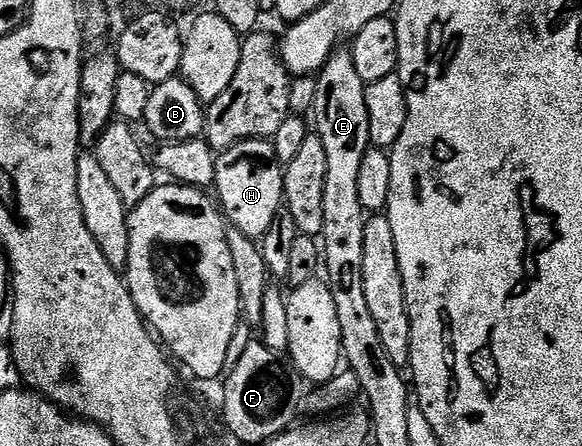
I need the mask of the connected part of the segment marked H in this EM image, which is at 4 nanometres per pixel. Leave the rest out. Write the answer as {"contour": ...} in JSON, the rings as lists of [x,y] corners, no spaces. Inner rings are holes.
{"contour":[[[267,138],[239,140],[229,148],[224,148],[215,157],[215,182],[213,185],[217,203],[230,227],[241,230],[250,240],[258,241],[267,232],[275,215],[284,207],[283,168],[275,159],[275,146]]]}

